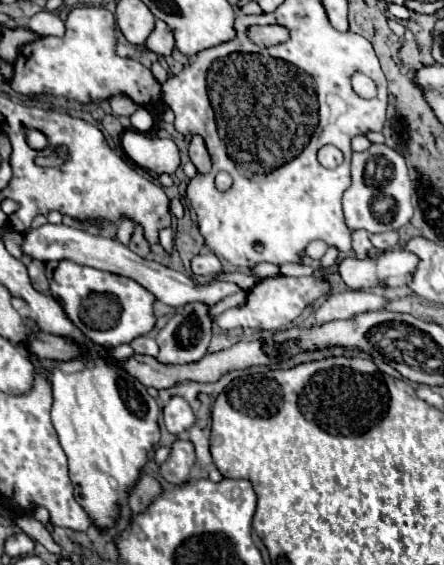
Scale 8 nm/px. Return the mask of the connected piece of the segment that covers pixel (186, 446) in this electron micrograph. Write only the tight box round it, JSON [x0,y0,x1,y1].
[161,439,195,485]

